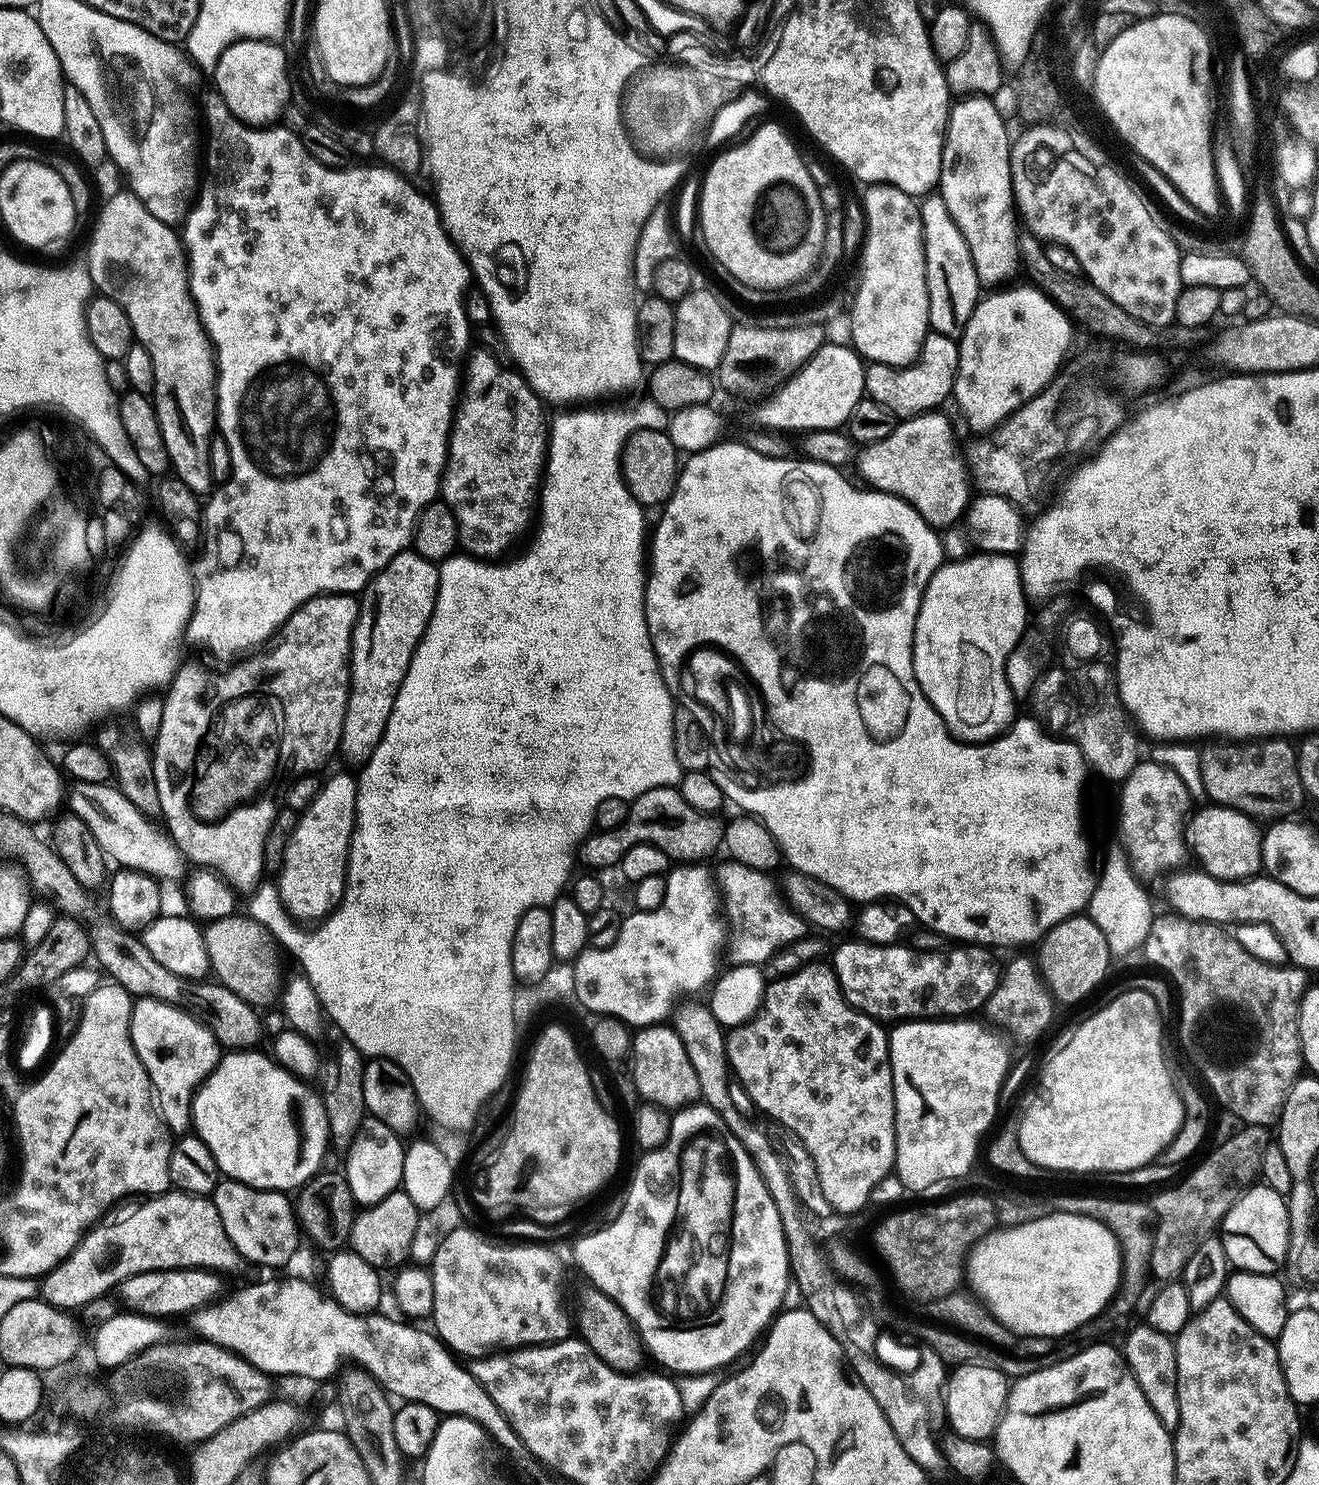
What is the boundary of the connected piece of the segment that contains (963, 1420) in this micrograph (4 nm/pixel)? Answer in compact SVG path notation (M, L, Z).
M961 1364L951 1369L943 1390L944 1414L947 1417L947 1427L962 1438L987 1441L995 1437L996 1427L1004 1416L1004 1407L1008 1405L1009 1377L1003 1376L997 1368L985 1364Z

